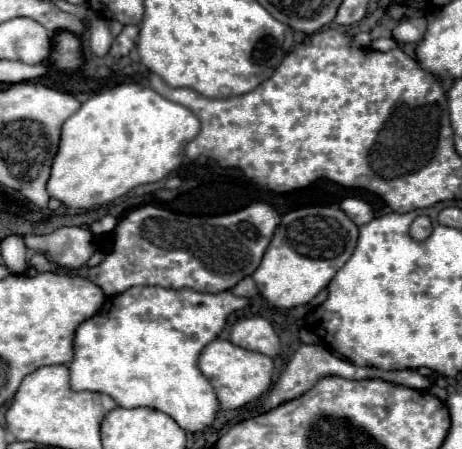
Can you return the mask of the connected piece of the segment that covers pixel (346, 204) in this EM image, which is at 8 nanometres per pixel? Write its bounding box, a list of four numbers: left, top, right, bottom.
[341,198,373,226]

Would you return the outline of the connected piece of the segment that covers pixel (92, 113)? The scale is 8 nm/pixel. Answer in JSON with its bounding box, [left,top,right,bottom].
[47,84,199,208]

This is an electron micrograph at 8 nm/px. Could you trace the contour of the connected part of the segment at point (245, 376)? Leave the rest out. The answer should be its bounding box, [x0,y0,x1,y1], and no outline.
[199,338,275,410]

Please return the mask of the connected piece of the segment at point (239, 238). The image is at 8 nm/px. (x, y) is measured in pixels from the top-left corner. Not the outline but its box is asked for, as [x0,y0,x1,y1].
[89,202,279,296]

